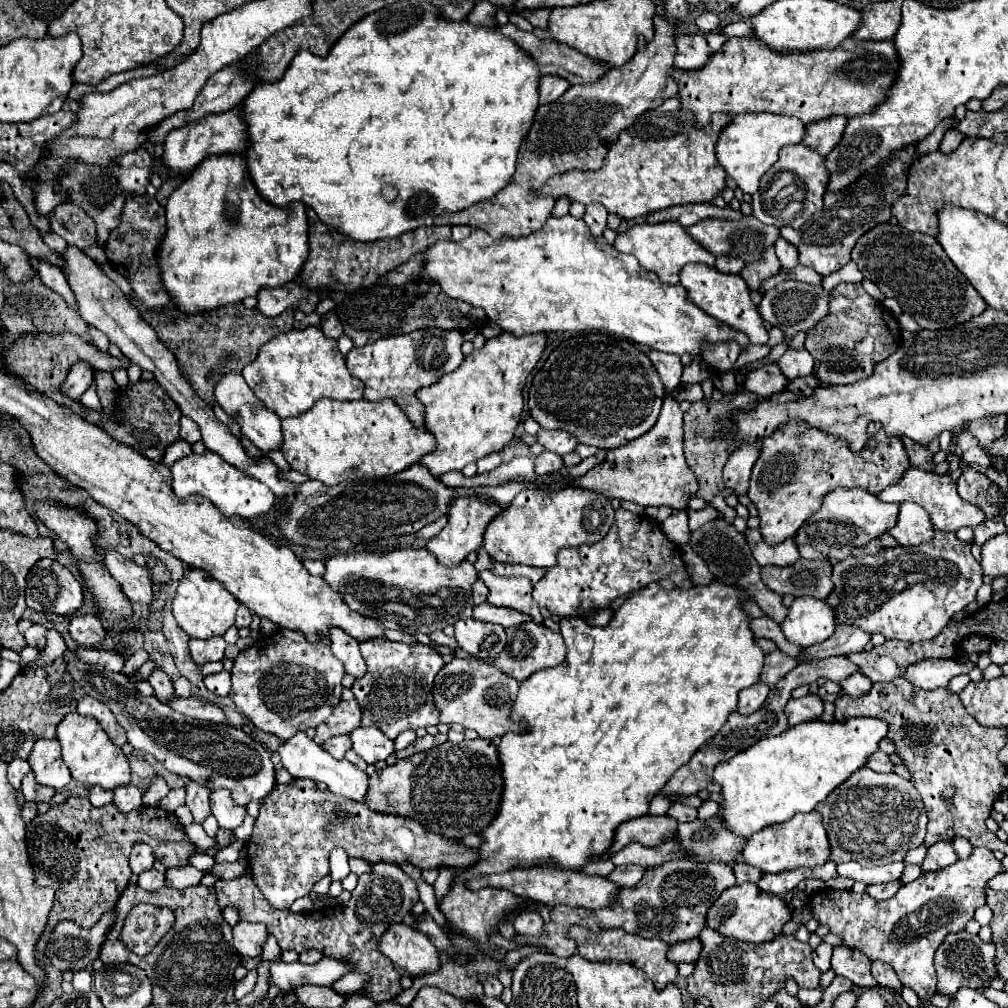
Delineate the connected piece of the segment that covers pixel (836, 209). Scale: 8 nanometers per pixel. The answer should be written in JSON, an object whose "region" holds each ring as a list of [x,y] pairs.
{"region":[[[906,146],[892,156],[888,166],[880,166],[880,170],[872,170],[872,174],[860,178],[860,182],[844,192],[838,194],[824,194],[824,208],[812,214],[804,226],[780,228],[780,236],[792,242],[800,252],[800,264],[814,268],[820,276],[828,276],[840,270],[844,264],[850,262],[852,246],[874,226],[888,222],[890,206],[900,198],[906,190],[906,176],[910,162],[916,160],[916,146]]]}

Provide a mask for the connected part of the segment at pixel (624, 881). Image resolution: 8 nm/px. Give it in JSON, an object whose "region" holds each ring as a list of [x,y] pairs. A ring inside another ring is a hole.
{"region":[[[628,864],[628,866],[616,866],[616,870],[612,874],[608,874],[608,878],[626,888],[626,886],[634,886],[636,882],[640,882],[640,878],[644,876],[644,872],[646,872],[644,866]]]}

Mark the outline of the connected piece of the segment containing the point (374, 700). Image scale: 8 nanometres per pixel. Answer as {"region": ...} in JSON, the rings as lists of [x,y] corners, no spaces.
{"region":[[[386,638],[362,642],[360,652],[368,664],[368,672],[364,678],[354,682],[352,692],[362,708],[362,726],[378,726],[386,738],[394,740],[408,728],[418,730],[438,722],[436,708],[432,706],[434,676],[444,666],[444,660],[438,652],[424,644],[408,646]]]}

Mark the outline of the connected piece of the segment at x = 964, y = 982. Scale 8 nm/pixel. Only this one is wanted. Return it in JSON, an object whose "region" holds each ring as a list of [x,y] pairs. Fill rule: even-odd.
{"region":[[[964,930],[960,934],[948,934],[934,956],[934,966],[936,966],[936,974],[938,974],[938,992],[952,996],[962,986],[976,988],[976,990],[986,988],[988,982],[996,978],[994,950],[996,948],[992,946],[992,942],[984,942],[984,940],[980,940],[980,936],[968,934]]]}

